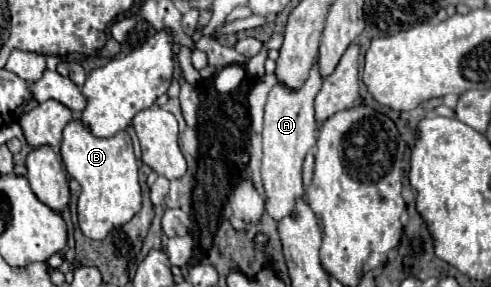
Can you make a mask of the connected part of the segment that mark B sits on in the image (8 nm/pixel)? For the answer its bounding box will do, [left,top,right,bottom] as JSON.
[60,119,142,239]

